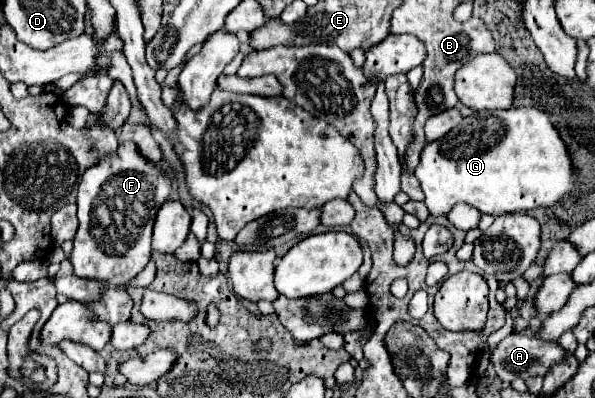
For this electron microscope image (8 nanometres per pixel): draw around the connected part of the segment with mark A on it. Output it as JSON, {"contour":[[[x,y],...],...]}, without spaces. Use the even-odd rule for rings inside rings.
{"contour":[[[509,334],[491,356],[495,372],[505,380],[525,380],[531,376],[545,376],[567,350],[559,342],[541,342],[535,336]]]}

